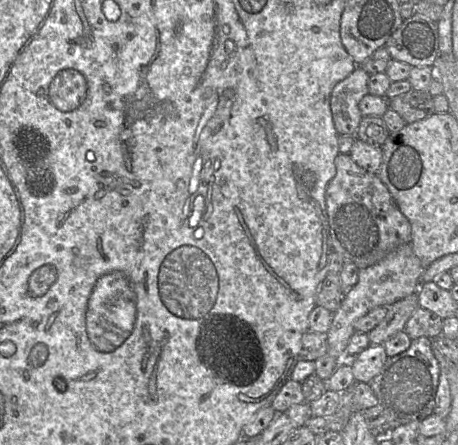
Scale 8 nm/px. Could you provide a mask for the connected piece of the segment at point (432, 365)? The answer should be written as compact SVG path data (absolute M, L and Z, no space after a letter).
M428 337L412 340L407 350L394 357L388 357L378 375L368 383L383 410L389 412L398 425L421 422L433 413L440 367L432 344L433 339Z

